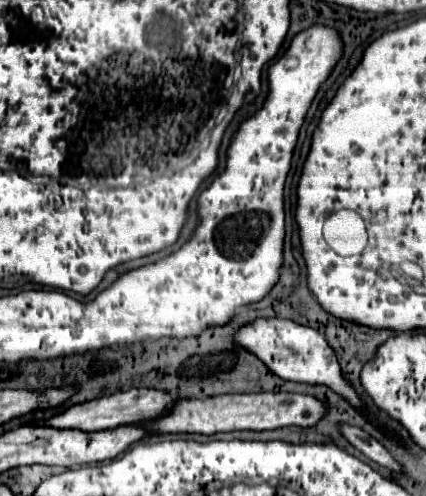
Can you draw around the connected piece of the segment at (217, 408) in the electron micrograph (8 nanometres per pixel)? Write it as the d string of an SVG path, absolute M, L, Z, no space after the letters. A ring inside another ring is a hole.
M254 393L254 395L220 395L206 399L182 399L172 417L160 417L160 421L150 421L146 427L156 433L220 433L234 429L278 429L278 427L316 427L320 419L328 413L328 405L310 395L298 393Z

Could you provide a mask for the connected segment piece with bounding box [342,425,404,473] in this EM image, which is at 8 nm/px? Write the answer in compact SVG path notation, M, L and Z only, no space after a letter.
M342 425L342 433L346 435L346 439L348 439L358 451L362 451L362 453L364 453L368 459L372 459L374 463L378 463L378 465L382 465L382 467L386 467L386 469L390 469L390 471L404 473L402 465L396 463L396 461L390 457L390 453L388 453L374 437L370 437L370 435L364 433L362 429L350 427L350 425Z

